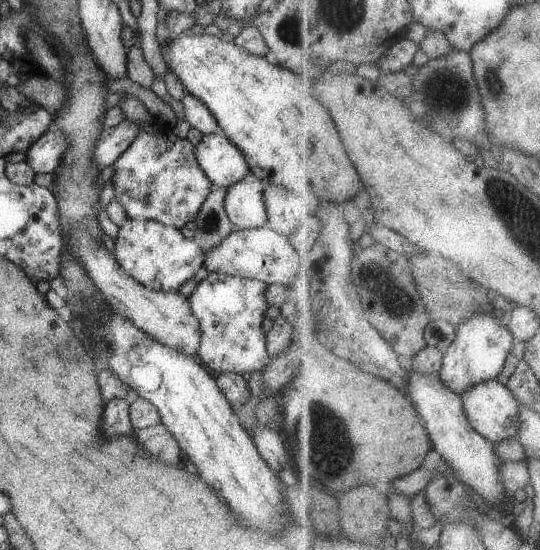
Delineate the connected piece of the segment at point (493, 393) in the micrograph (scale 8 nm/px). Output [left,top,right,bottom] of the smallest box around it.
[462,379,521,443]

